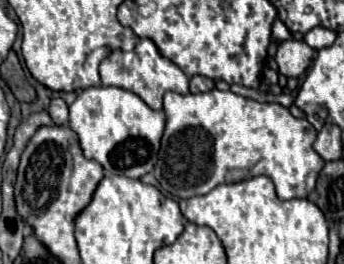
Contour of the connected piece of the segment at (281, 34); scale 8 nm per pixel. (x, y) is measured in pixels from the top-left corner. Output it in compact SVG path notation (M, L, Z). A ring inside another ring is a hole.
M275 20L273 22L273 42L285 42L291 38L291 32L287 30L287 26L281 22L281 20Z

